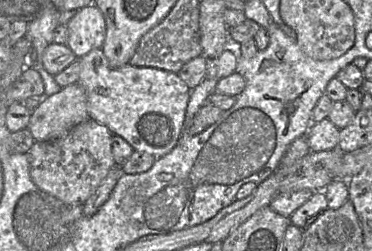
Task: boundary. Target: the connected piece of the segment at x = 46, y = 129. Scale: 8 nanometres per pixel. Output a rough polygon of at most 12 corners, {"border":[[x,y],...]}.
{"border":[[84,88],[49,96],[28,124],[35,141],[60,139],[89,119]]}

